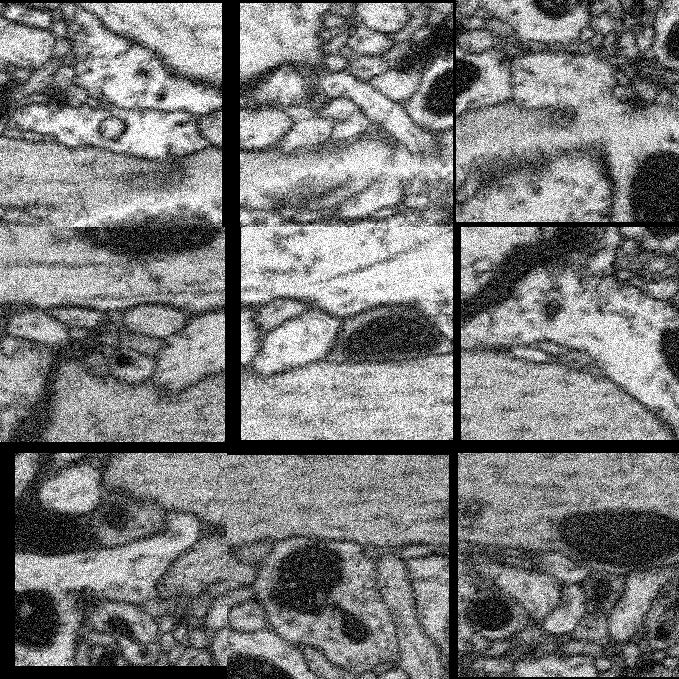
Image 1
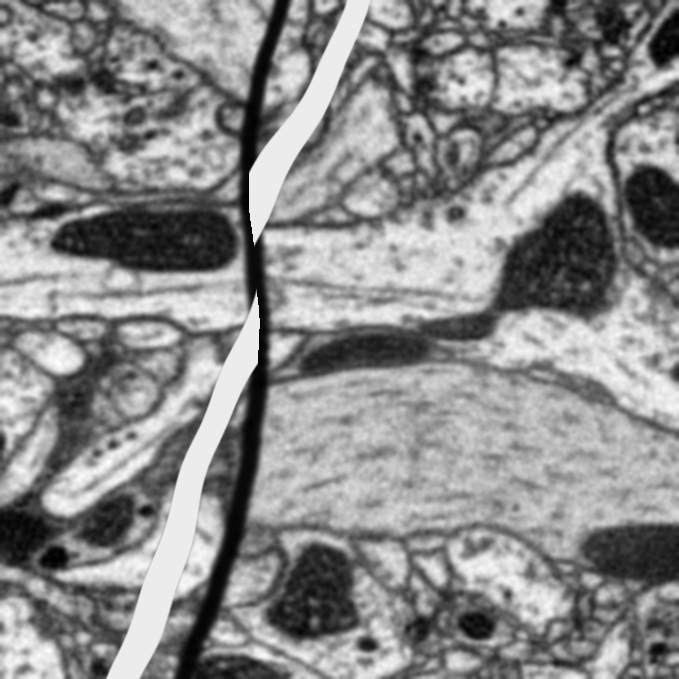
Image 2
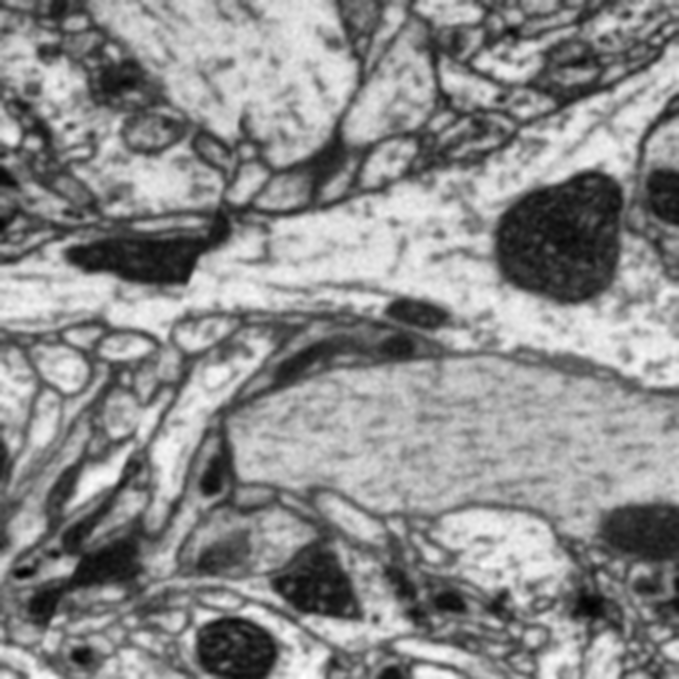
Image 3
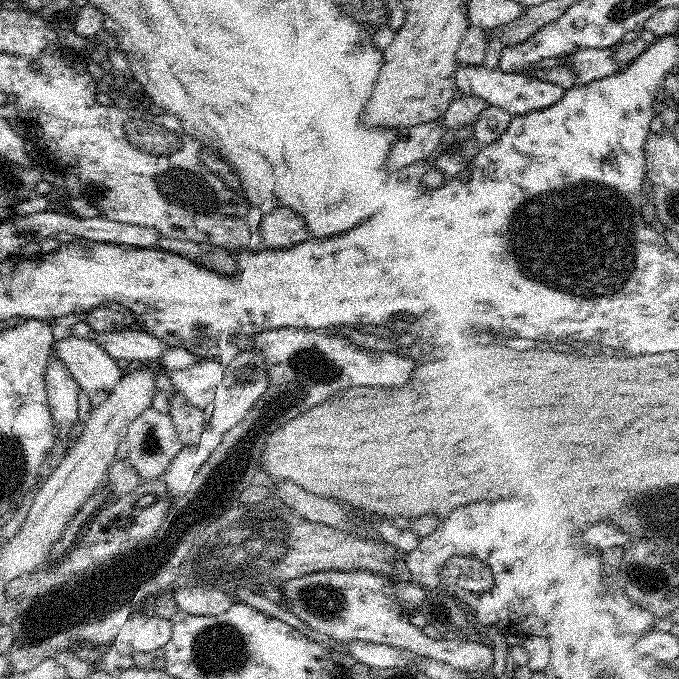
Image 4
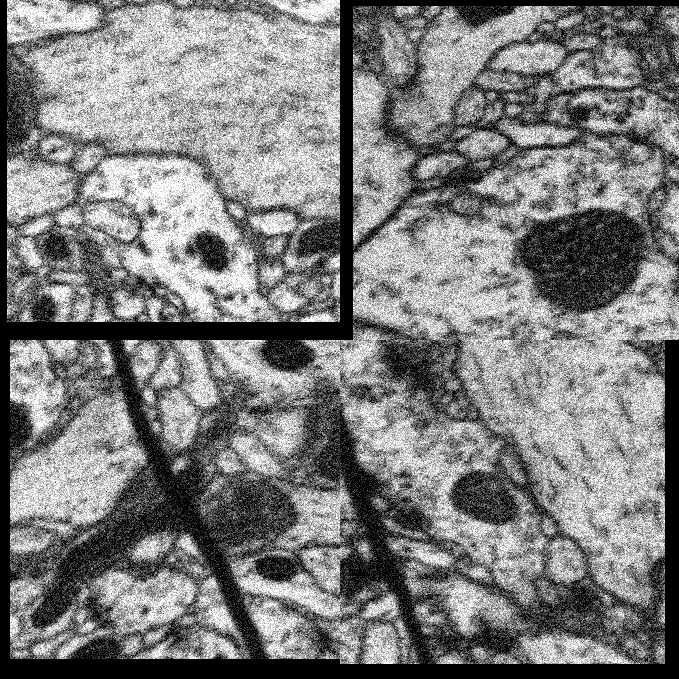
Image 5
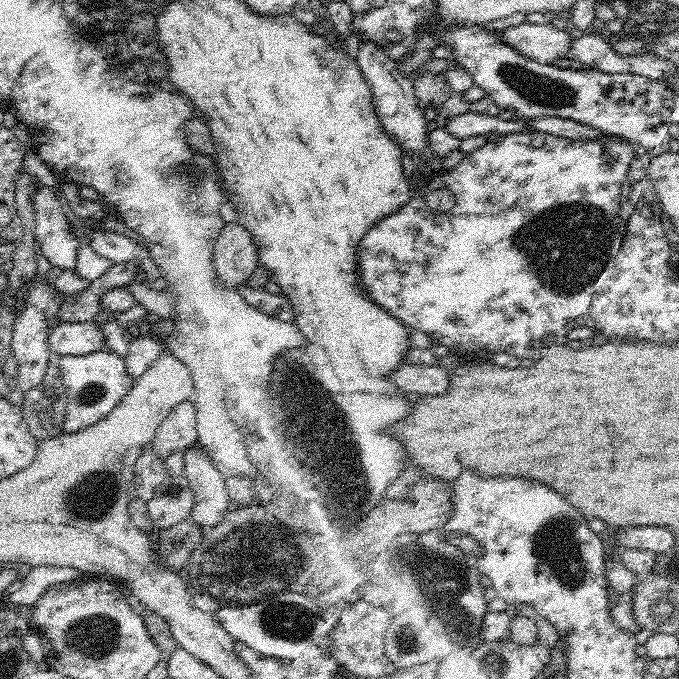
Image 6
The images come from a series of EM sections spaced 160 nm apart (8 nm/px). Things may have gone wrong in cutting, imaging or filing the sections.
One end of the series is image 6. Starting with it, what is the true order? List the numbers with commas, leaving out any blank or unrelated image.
6, 5, 4, 3, 2, 1

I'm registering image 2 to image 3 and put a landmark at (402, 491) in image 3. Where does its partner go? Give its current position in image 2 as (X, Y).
(407, 492)

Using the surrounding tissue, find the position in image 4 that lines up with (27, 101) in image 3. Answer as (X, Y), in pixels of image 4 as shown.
(21, 105)

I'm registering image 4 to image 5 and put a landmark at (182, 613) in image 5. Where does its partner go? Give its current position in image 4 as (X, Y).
(151, 654)

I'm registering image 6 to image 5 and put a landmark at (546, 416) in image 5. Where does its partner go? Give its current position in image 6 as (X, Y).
(232, 94)

